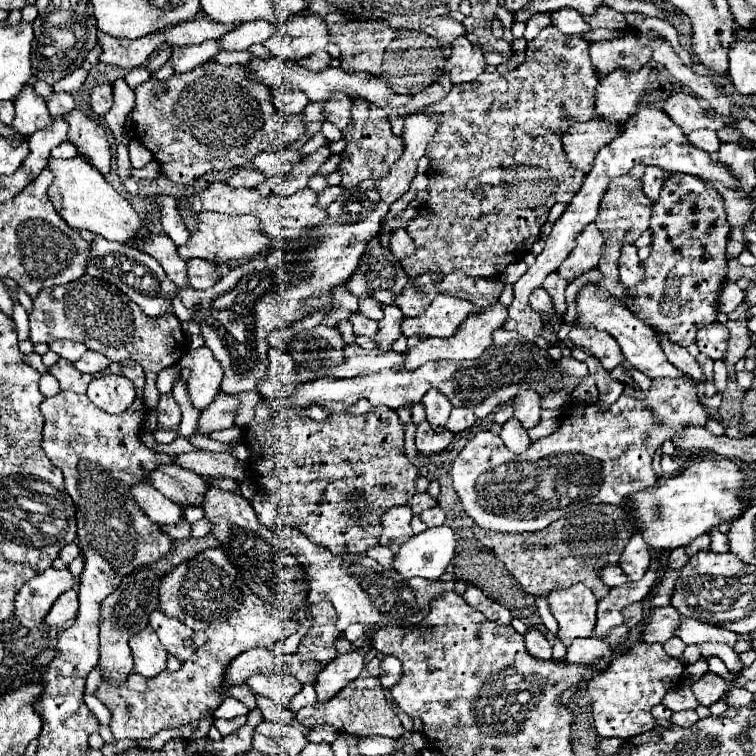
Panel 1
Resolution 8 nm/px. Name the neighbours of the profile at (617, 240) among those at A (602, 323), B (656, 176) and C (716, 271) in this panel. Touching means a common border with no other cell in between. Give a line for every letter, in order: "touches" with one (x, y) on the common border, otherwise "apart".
A: touches (609, 295)
B: touches (644, 193)
C: touches (649, 216)

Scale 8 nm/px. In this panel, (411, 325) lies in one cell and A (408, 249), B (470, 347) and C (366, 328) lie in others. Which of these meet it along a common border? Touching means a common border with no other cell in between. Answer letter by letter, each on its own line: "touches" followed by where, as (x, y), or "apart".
A: apart
B: touches (453, 334)
C: apart

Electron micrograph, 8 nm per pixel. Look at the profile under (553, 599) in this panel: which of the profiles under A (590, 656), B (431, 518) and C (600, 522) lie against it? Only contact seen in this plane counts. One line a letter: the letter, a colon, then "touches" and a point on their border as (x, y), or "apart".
A: touches (578, 637)
B: apart
C: touches (572, 585)

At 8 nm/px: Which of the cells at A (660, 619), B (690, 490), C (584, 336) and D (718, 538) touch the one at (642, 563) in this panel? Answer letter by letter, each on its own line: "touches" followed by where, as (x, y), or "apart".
A: apart
B: touches (644, 539)
C: apart
D: apart

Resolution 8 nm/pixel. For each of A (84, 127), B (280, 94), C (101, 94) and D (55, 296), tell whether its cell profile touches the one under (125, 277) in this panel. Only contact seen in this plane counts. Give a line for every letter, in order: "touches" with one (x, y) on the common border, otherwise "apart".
A: apart
B: apart
C: apart
D: touches (127, 296)

